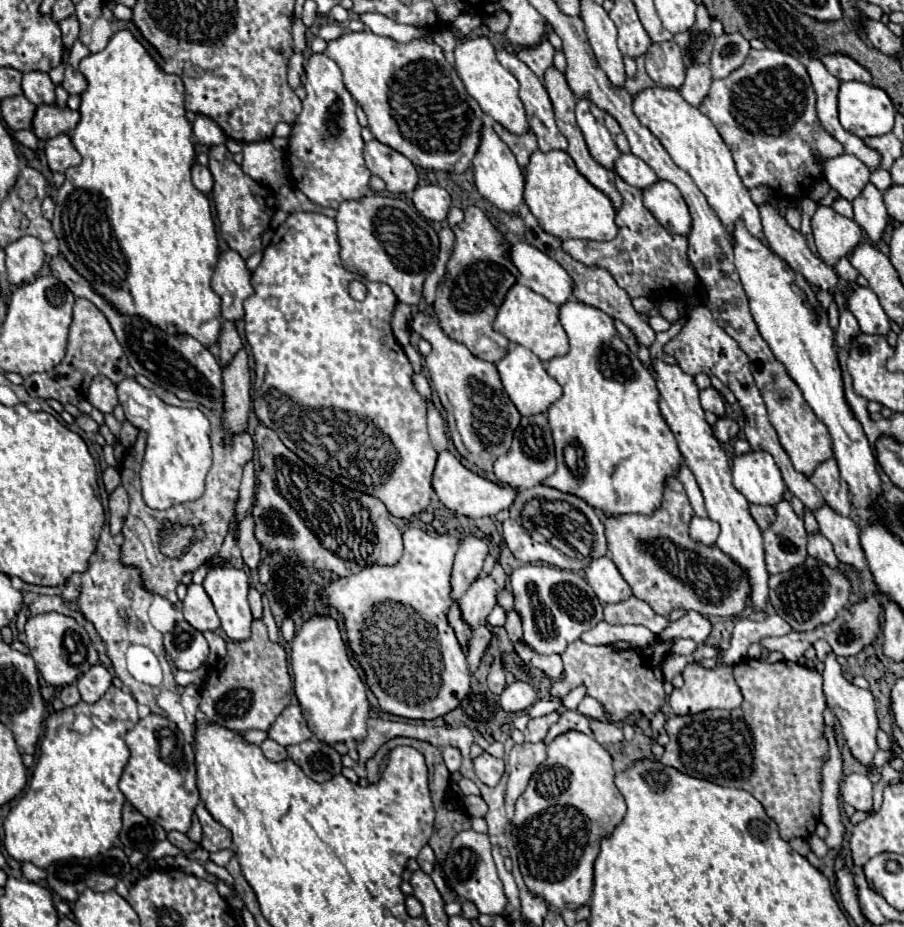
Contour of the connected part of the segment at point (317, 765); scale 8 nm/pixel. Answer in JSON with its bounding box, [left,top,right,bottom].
[287,739,341,783]

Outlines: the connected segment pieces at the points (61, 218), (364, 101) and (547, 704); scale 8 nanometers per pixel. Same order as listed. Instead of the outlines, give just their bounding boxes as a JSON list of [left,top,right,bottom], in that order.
[[53,31,221,347],[329,33,485,173],[527,699,557,719]]

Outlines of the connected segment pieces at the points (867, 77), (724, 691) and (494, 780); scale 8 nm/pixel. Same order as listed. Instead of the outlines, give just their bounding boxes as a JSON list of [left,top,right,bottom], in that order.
[[819,53,871,83],[671,663,743,715],[473,753,505,787]]

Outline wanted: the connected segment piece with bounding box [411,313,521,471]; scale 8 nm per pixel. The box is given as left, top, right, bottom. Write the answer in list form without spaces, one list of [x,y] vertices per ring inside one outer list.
[[[417,313],[411,321],[411,329],[425,337],[433,347],[431,353],[425,357],[425,365],[431,373],[433,389],[437,391],[439,399],[447,399],[447,407],[451,407],[449,419],[453,419],[455,423],[449,431],[455,449],[469,463],[475,463],[483,471],[491,471],[495,459],[509,451],[513,431],[521,421],[517,407],[511,403],[509,395],[503,389],[495,365],[473,357],[465,345],[449,339],[437,327],[437,321],[427,313]]]

